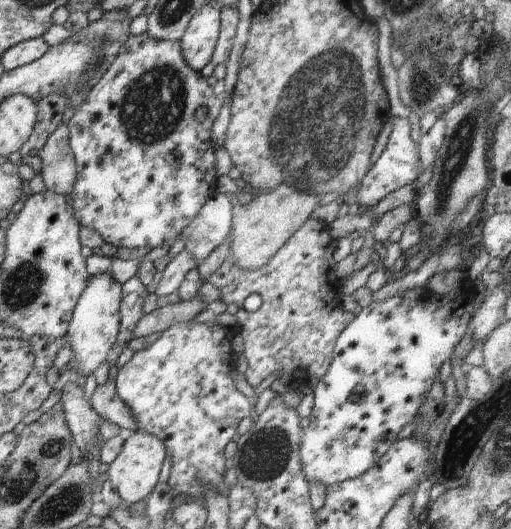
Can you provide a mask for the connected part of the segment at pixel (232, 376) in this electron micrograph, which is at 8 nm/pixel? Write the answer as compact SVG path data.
M216 320L205 323L175 323L165 329L152 346L137 351L119 368L114 380L117 394L130 408L138 430L160 438L164 442L166 454L171 456L172 466L166 482L170 492L170 508L176 509L183 503L195 503L205 507L203 494L212 489L226 497L230 493L224 480L224 450L237 433L239 422L247 416L250 417L254 410L253 402L235 387L239 375L235 365L236 356L231 348L235 334L235 329L224 327Z

